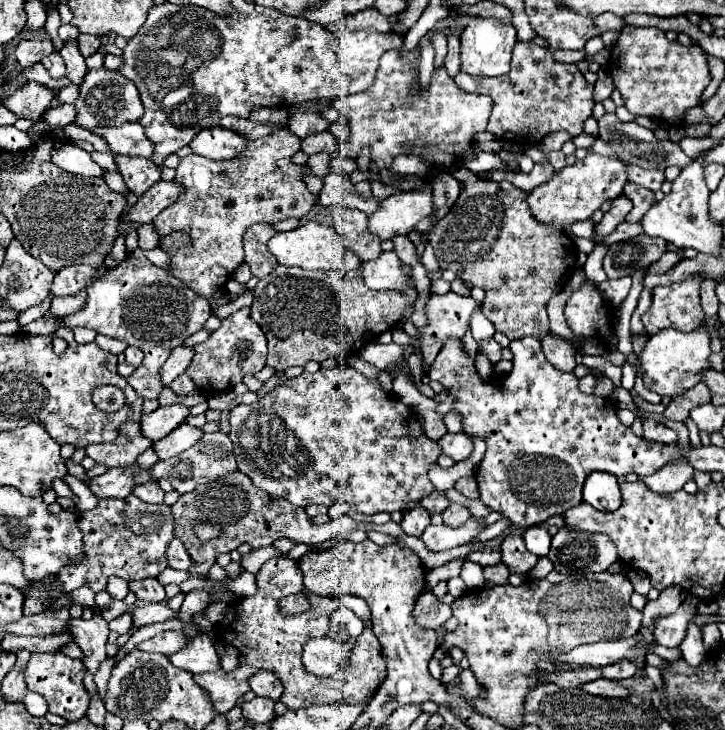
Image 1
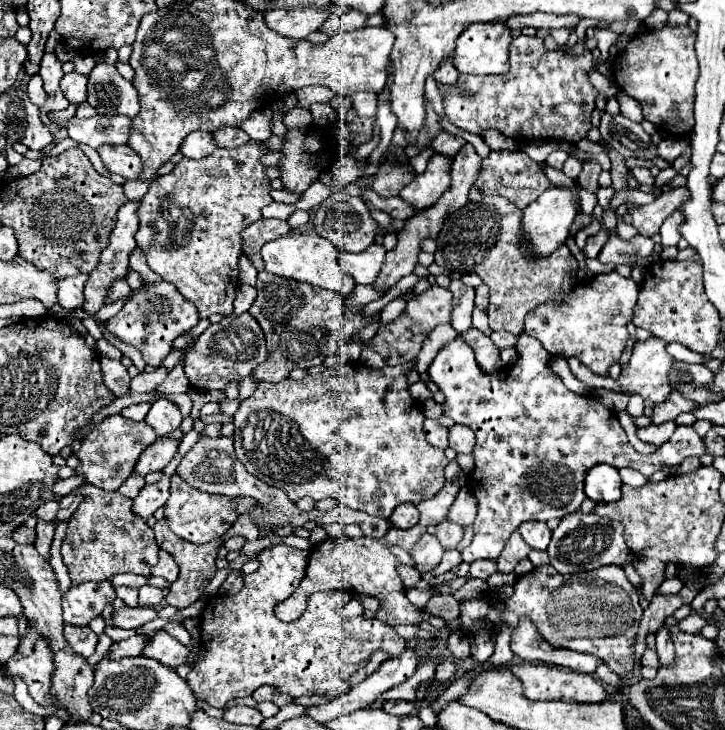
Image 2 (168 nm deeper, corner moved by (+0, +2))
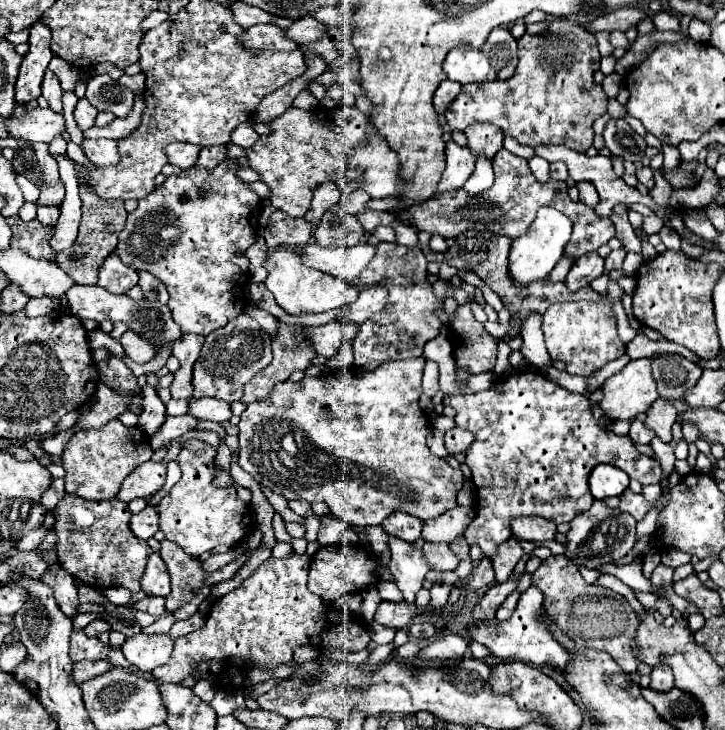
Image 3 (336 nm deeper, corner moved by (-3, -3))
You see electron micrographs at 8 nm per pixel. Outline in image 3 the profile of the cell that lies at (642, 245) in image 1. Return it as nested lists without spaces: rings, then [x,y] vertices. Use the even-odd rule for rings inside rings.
[[[622,248],[612,250],[612,252],[606,256],[606,270],[622,268],[622,262],[624,262],[624,252],[622,252]]]

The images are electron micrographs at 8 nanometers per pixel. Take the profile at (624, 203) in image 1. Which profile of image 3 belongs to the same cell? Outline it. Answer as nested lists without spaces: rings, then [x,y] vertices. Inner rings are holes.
[[[588,252],[586,256],[580,256],[574,262],[574,266],[566,276],[566,284],[570,290],[578,290],[588,286],[594,278],[602,276],[602,272],[604,272],[604,258],[598,252]]]

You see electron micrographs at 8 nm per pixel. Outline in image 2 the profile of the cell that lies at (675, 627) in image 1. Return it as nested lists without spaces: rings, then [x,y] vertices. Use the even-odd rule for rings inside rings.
[[[659,629],[657,631],[657,647],[655,647],[657,655],[659,655],[659,665],[661,667],[671,667],[675,661],[675,647],[671,641],[671,635],[667,629]]]

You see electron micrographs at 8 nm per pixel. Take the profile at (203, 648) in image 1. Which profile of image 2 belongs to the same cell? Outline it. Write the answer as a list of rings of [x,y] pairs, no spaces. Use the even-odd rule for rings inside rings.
[[[159,629],[159,631],[153,631],[147,635],[143,655],[159,661],[161,665],[177,669],[189,657],[189,649],[185,645],[181,645],[173,635],[169,635],[165,629]]]

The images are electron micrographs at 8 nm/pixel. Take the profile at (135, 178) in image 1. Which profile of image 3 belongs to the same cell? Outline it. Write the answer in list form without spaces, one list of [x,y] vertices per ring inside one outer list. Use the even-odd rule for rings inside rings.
[[[84,140],[82,150],[96,166],[106,168],[106,166],[118,164],[118,144],[116,144],[116,140]]]

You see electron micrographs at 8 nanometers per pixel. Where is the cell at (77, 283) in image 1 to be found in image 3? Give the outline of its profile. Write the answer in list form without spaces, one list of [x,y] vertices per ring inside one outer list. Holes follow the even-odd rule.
[[[98,284],[94,286],[72,286],[66,292],[66,298],[72,306],[72,314],[78,316],[80,320],[96,320],[96,322],[104,322],[104,320],[112,320],[112,322],[124,322],[130,330],[138,332],[140,336],[144,336],[146,340],[154,342],[158,346],[158,350],[170,342],[170,340],[178,340],[180,334],[180,326],[172,320],[170,308],[160,304],[160,302],[148,302],[148,300],[130,300],[128,296],[116,296],[112,292],[102,290]]]

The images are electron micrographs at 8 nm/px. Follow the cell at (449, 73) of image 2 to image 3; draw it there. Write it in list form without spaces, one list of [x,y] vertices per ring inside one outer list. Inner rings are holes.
[[[444,80],[440,86],[438,86],[438,90],[436,90],[436,94],[434,94],[434,108],[436,108],[436,112],[444,112],[448,106],[450,106],[450,102],[456,98],[456,94],[460,92],[460,84],[458,82],[452,82],[452,80]]]

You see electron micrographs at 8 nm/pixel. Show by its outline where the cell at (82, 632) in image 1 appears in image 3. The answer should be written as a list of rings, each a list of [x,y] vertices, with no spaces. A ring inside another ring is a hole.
[[[54,564],[54,566],[42,576],[42,580],[54,588],[54,598],[58,600],[60,610],[62,610],[68,618],[76,618],[76,616],[78,616],[80,600],[78,600],[78,588],[74,586],[72,576],[66,574],[66,572],[60,568],[60,564]]]

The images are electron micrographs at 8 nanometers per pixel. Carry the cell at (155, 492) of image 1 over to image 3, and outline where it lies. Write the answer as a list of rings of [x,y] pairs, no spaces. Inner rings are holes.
[[[148,504],[142,512],[132,516],[130,528],[142,540],[152,538],[156,534],[156,530],[158,530],[158,510],[152,504]]]

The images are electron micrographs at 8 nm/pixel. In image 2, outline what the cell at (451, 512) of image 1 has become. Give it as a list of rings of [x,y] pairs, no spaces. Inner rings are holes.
[[[441,521],[441,523],[437,525],[435,537],[439,539],[441,547],[443,547],[445,551],[449,551],[449,549],[455,549],[457,543],[461,541],[461,537],[463,537],[463,529],[461,529],[461,527],[455,527],[453,523]]]

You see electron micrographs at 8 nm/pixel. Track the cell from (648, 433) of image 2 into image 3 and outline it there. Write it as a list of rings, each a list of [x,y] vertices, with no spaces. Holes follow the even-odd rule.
[[[634,420],[632,426],[630,426],[630,438],[632,438],[634,442],[640,442],[640,444],[650,444],[652,438],[656,438],[656,436],[654,436],[654,432],[650,432],[650,428],[646,428],[642,422]]]

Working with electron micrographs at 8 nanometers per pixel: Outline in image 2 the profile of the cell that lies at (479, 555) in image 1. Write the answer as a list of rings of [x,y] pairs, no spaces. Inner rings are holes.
[[[523,333],[519,335],[515,349],[519,353],[517,363],[511,369],[503,367],[501,371],[489,375],[479,371],[471,347],[467,347],[467,343],[463,343],[463,339],[459,337],[441,349],[429,369],[431,379],[445,395],[445,415],[449,415],[455,423],[471,427],[477,437],[473,449],[475,467],[469,473],[467,487],[471,487],[473,495],[477,497],[479,511],[473,521],[473,541],[461,553],[463,561],[467,563],[473,563],[477,559],[497,559],[509,535],[525,521],[549,521],[575,513],[586,498],[585,475],[597,463],[607,463],[617,469],[631,467],[641,471],[645,477],[650,477],[661,469],[661,463],[675,467],[685,457],[699,457],[705,453],[705,445],[693,427],[677,427],[673,437],[663,443],[653,455],[637,453],[631,447],[623,427],[619,425],[617,415],[611,409],[607,409],[595,395],[577,395],[563,385],[561,377],[551,371],[551,355],[543,351],[543,345],[537,339],[531,339]]]

